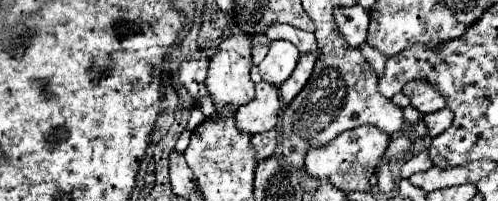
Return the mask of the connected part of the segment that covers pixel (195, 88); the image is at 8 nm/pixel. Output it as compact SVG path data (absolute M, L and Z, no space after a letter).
M199 59L199 61L185 61L181 65L181 71L179 71L179 81L189 89L189 95L195 99L195 101L203 101L203 107L201 111L205 113L205 117L213 117L215 113L215 105L207 93L207 87L205 87L205 77L207 77L207 67L209 67L209 61L207 59Z

